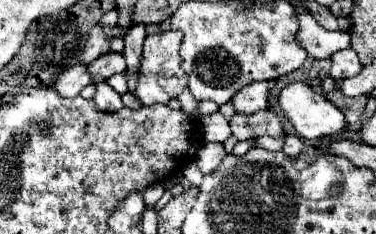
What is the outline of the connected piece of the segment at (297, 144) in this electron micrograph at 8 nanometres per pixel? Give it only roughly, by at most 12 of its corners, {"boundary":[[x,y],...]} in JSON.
{"boundary":[[287,135],[283,153],[297,157],[305,143],[295,135]]}

